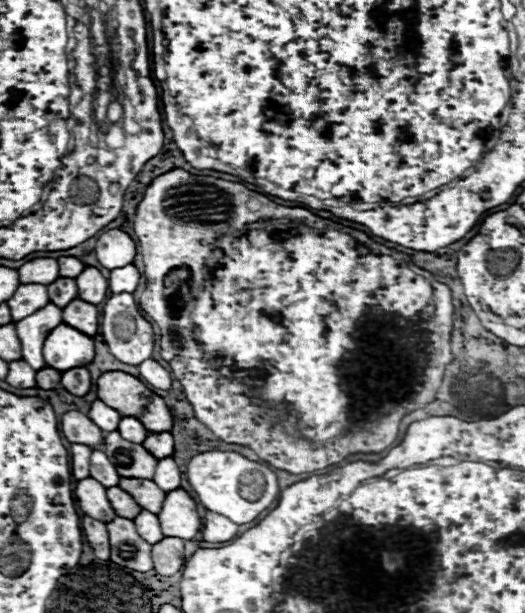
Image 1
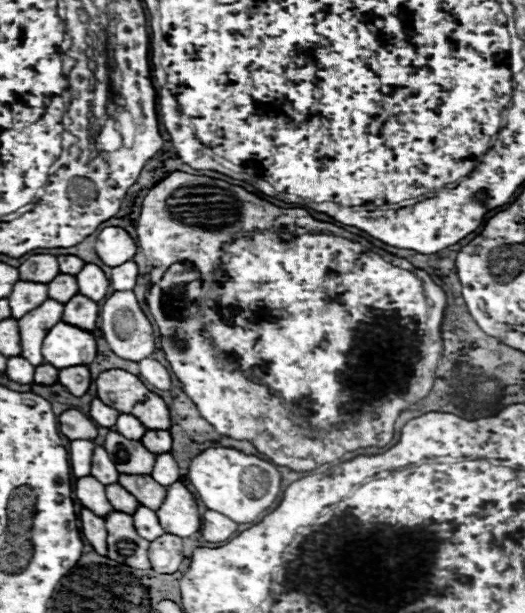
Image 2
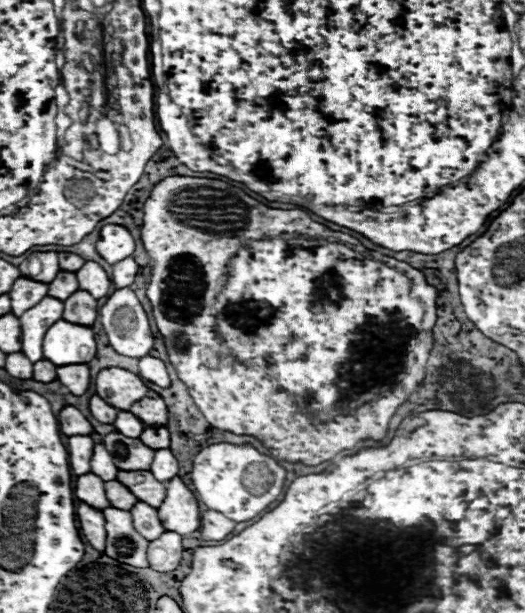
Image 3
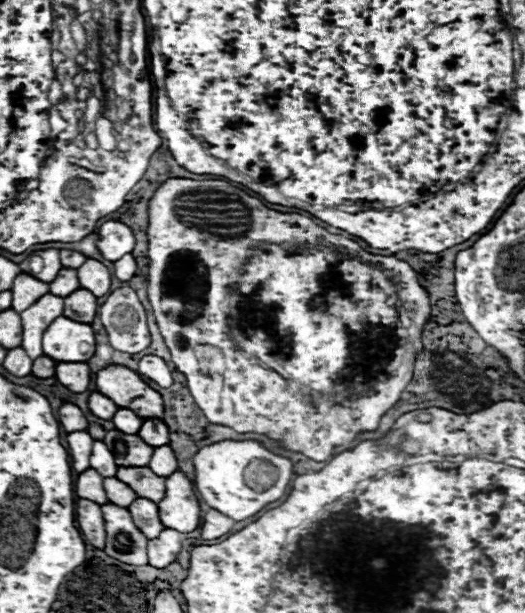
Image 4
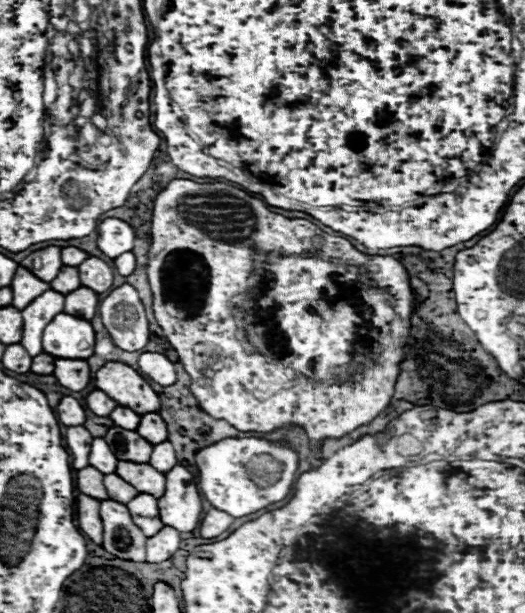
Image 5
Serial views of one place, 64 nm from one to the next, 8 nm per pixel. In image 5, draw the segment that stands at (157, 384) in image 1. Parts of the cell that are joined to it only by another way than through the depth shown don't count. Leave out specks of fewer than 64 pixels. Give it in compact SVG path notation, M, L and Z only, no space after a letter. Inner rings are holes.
M144 352L140 356L140 362L138 362L140 370L144 374L148 374L154 382L162 384L162 386L170 386L176 382L176 370L174 370L174 364L164 356L164 354L158 354L158 352Z

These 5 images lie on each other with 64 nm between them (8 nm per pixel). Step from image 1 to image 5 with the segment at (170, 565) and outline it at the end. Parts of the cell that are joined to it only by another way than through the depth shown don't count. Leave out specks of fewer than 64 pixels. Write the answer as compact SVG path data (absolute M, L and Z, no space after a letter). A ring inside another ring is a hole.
M164 526L158 534L146 540L146 560L152 564L170 560L174 552L180 548L180 532L174 530L172 526Z

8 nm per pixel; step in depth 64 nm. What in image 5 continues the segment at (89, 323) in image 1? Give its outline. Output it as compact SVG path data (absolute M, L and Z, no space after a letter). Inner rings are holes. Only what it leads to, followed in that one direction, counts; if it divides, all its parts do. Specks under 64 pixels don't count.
M80 286L78 290L66 294L66 304L64 304L66 314L92 320L96 314L96 308L98 308L98 294L86 286Z

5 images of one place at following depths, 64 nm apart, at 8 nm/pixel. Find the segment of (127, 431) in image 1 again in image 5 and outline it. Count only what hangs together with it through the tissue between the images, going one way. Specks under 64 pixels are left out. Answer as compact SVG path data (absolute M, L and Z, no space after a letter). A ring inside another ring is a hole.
M116 406L116 408L112 410L110 418L112 418L112 422L114 422L116 426L126 428L126 430L136 430L138 424L140 424L140 416L138 416L134 410L126 408L126 406Z

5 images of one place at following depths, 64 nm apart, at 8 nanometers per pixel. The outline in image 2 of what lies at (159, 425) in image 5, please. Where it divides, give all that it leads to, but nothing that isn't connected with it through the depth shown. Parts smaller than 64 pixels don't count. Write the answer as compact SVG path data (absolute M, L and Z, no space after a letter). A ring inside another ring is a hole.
M146 430L146 434L142 436L142 444L154 454L168 452L172 448L172 436L168 430Z

